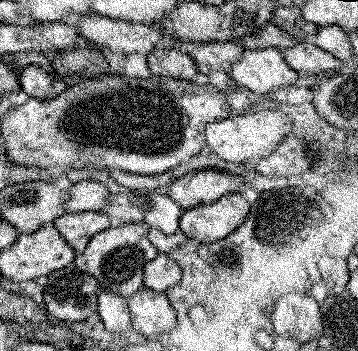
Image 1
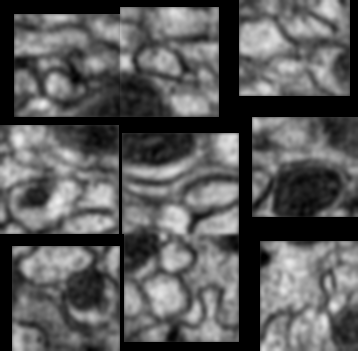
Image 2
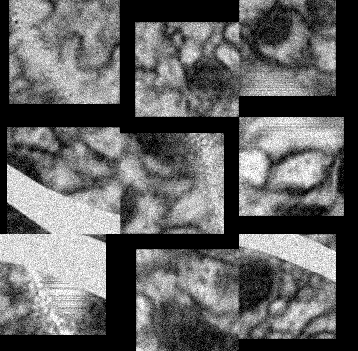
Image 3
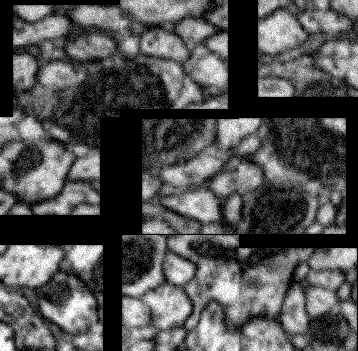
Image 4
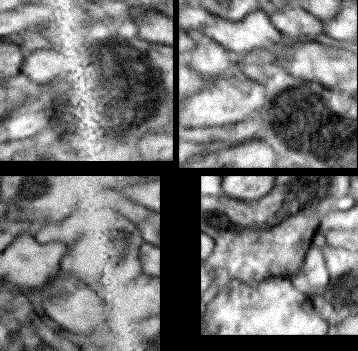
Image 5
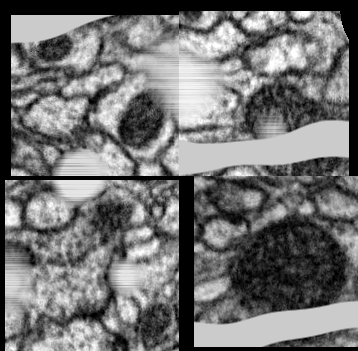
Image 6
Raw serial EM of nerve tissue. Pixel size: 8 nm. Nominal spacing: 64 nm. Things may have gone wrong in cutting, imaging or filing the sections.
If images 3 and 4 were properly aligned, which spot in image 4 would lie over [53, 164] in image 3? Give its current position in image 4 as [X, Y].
[182, 75]

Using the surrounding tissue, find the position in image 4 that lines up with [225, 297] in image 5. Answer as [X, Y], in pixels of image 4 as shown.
[208, 322]

